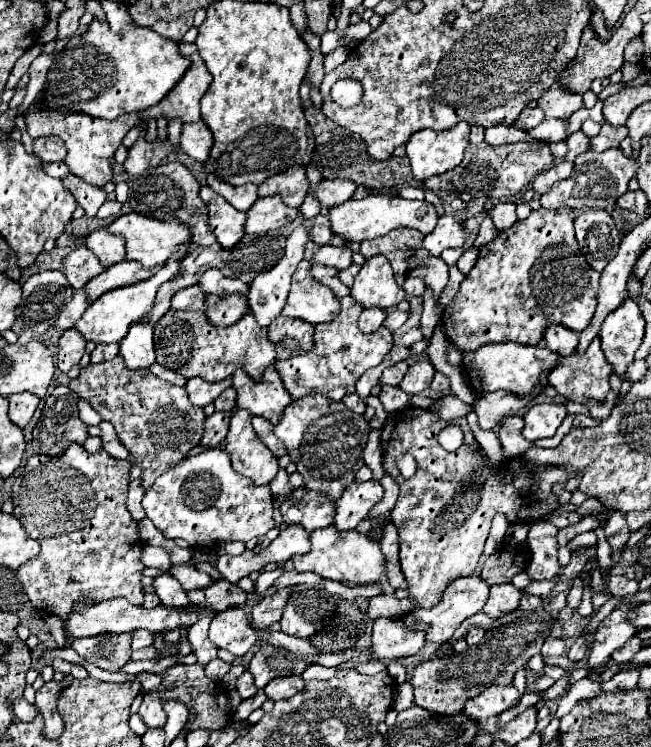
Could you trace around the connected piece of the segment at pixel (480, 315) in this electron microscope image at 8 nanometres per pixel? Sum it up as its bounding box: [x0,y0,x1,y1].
[442,209,600,351]

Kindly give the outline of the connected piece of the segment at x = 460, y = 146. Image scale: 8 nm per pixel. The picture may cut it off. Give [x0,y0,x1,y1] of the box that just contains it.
[406,121,470,179]

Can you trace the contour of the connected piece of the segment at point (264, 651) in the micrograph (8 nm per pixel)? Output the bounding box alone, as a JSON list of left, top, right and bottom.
[250,645,312,689]

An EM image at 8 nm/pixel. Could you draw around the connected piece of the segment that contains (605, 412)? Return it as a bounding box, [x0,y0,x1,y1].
[588,390,618,419]

